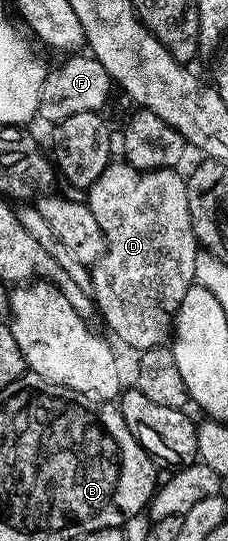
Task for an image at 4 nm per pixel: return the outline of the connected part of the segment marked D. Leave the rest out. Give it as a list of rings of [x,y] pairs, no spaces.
[[[112,161],[107,164],[105,173],[85,191],[87,208],[97,217],[97,225],[101,225],[107,242],[107,250],[91,267],[90,294],[108,329],[125,346],[135,347],[136,352],[162,347],[172,338],[175,311],[195,283],[197,244],[189,217],[187,181],[179,173],[169,167],[162,167],[160,171],[138,171],[126,161]]]

